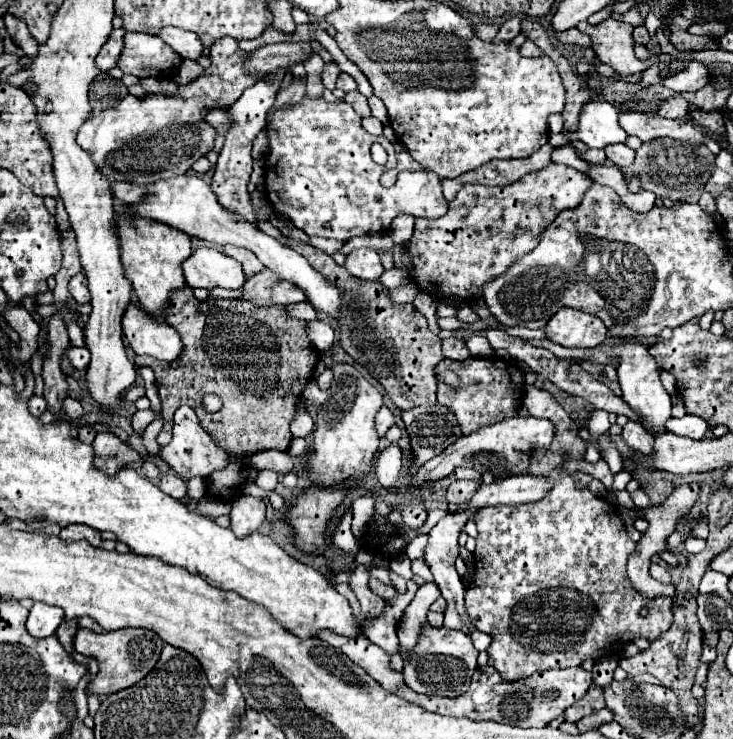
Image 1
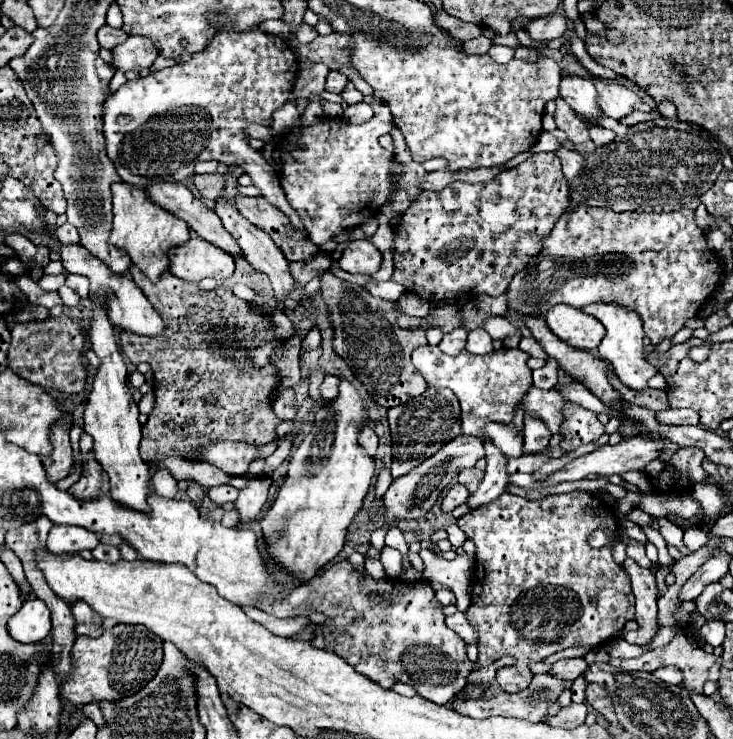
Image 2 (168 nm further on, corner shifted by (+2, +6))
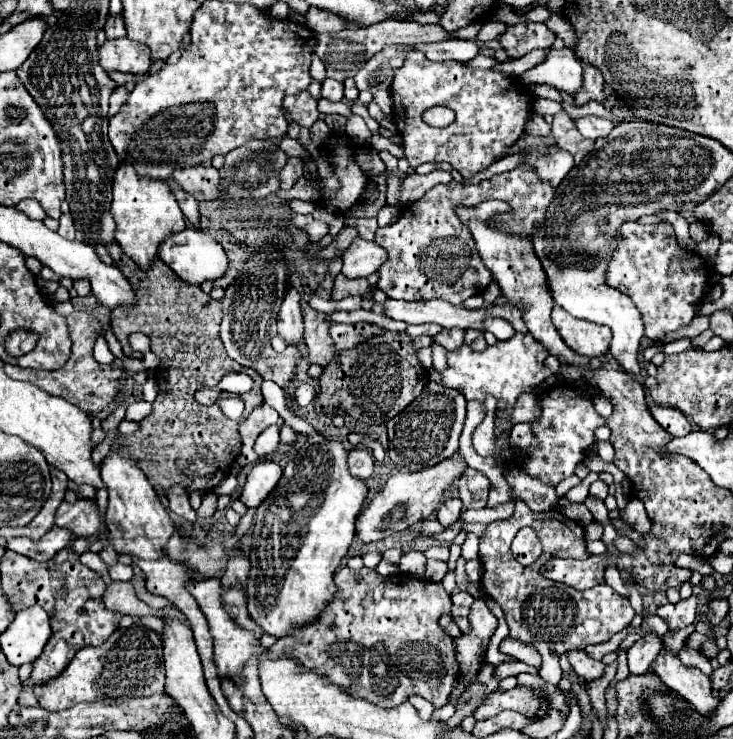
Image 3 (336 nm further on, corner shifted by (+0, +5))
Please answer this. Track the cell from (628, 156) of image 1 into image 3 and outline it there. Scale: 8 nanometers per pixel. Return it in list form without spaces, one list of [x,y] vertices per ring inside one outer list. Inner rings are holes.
[[[582,116],[582,118],[576,118],[574,124],[578,126],[580,134],[584,138],[590,138],[590,140],[604,138],[614,128],[614,124],[608,118],[602,118],[602,116]]]

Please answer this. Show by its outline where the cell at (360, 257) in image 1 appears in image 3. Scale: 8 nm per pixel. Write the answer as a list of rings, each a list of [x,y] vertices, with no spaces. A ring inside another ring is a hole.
[[[356,238],[342,254],[342,274],[346,278],[366,278],[374,274],[386,262],[386,258],[386,250],[378,246],[374,240]]]

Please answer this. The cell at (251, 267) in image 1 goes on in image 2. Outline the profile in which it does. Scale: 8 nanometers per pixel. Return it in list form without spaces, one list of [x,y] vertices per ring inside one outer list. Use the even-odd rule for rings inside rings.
[[[156,183],[156,185],[144,187],[144,193],[146,193],[146,197],[148,197],[152,203],[160,205],[162,209],[170,211],[170,213],[176,215],[178,219],[186,221],[188,227],[190,227],[198,237],[202,237],[202,239],[206,239],[208,243],[212,243],[212,245],[224,249],[224,251],[230,253],[230,255],[244,257],[244,253],[240,251],[236,239],[224,229],[224,225],[222,225],[222,221],[216,217],[216,213],[212,213],[212,209],[208,209],[198,197],[194,197],[194,193],[192,193],[184,183]]]

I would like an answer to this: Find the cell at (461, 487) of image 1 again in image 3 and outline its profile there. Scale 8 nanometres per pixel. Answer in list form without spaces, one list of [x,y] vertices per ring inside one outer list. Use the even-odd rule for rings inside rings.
[[[450,498],[450,500],[446,500],[442,506],[440,506],[440,510],[438,510],[438,522],[444,526],[444,528],[448,528],[448,526],[452,526],[458,518],[460,518],[460,508],[462,508],[462,500],[460,498]]]

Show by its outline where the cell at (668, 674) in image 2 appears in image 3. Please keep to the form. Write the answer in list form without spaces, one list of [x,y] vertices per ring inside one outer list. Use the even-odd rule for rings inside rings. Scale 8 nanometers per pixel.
[[[684,644],[682,652],[680,652],[678,656],[680,656],[680,660],[682,660],[682,664],[684,664],[684,666],[700,668],[704,674],[712,674],[712,666],[710,666],[710,660],[708,660],[708,658],[704,658],[704,656],[702,656],[698,650],[690,648],[688,644]]]

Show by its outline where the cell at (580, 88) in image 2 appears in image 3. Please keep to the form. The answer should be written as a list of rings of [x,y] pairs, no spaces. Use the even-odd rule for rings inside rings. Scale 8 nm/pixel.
[[[566,46],[562,50],[548,50],[544,62],[526,70],[520,80],[532,84],[550,84],[572,96],[582,88],[582,62],[574,50]]]

